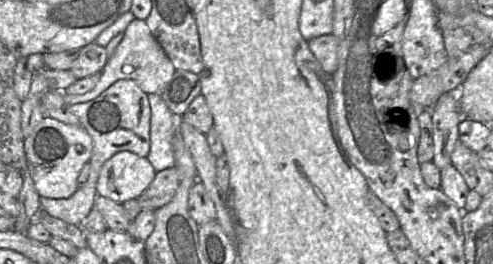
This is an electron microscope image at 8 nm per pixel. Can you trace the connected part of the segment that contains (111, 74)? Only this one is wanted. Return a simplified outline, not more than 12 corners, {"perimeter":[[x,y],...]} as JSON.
{"perimeter":[[134,19],[95,88],[63,92],[67,105],[88,102],[121,79],[147,95],[175,71],[146,22]]}

